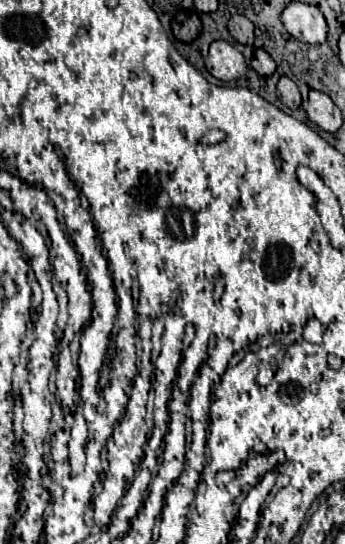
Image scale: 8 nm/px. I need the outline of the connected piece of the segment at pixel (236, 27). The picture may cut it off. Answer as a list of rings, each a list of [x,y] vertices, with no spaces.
[[[232,16],[228,20],[228,30],[232,34],[232,38],[238,42],[238,44],[248,44],[250,40],[254,40],[254,24],[246,18],[246,16]]]

